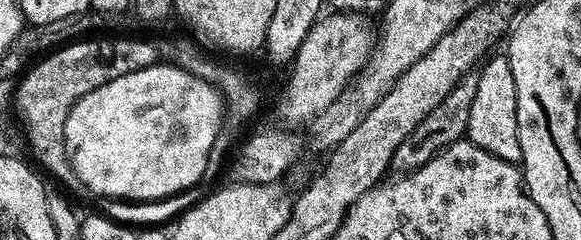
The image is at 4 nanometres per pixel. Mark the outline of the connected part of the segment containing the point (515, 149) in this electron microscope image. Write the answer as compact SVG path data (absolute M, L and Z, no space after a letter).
M506 54L494 55L482 64L483 69L478 70L477 93L473 97L473 106L469 108L466 138L493 153L493 157L519 165L524 157L521 153L521 137L517 133L517 84L513 82L513 69L509 69Z

